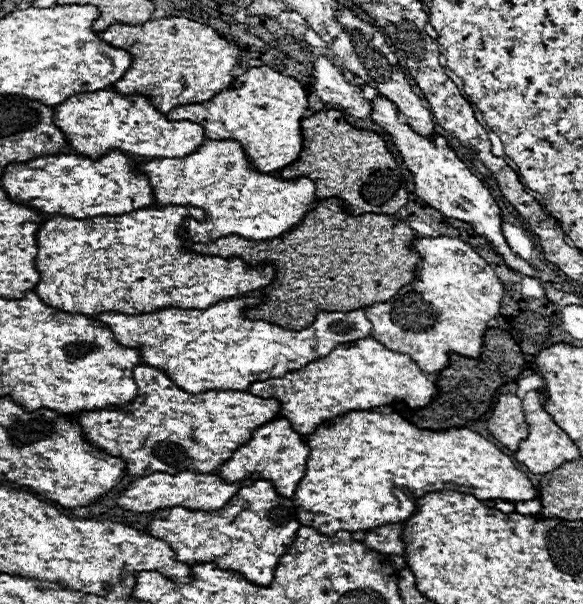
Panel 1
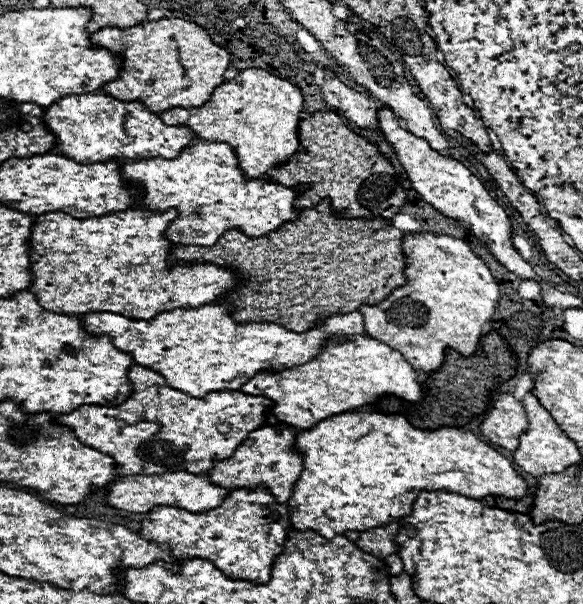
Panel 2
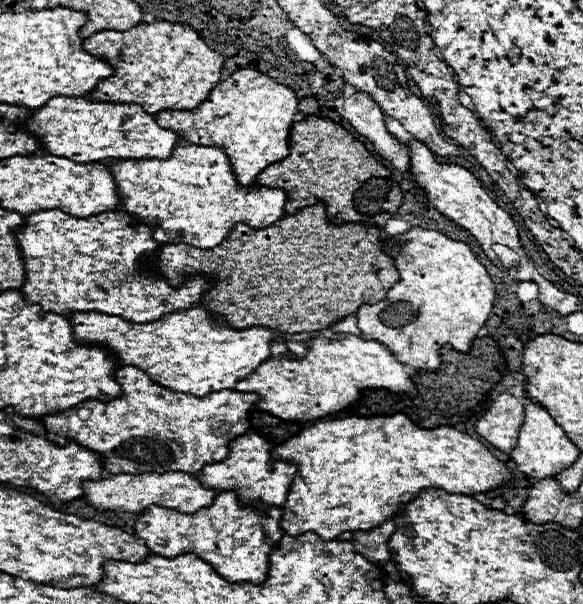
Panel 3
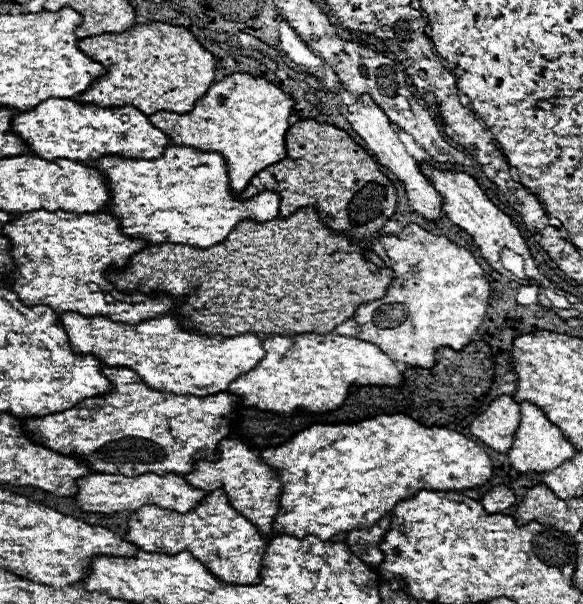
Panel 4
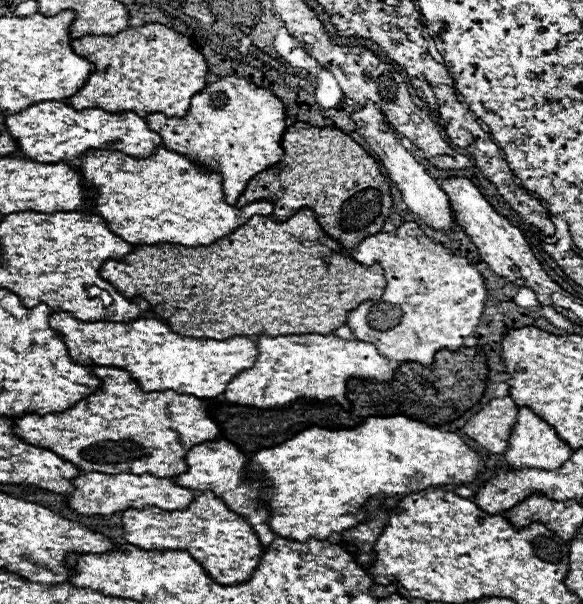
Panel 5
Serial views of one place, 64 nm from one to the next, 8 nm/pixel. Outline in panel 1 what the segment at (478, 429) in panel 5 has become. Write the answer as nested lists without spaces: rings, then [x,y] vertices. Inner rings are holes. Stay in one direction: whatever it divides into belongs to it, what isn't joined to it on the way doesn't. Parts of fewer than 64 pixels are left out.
[[[514,394],[498,395],[496,399],[492,406],[492,416],[486,422],[486,430],[508,450],[516,452],[520,440],[528,436],[522,400]]]

